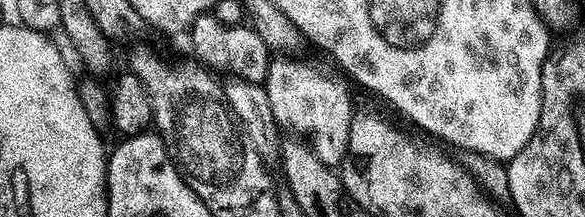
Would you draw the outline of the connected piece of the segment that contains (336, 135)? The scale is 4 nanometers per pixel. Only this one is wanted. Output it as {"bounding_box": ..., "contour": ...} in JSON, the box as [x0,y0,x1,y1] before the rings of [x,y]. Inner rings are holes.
{"bounding_box":[264,57,352,168],"contour":[[[278,57],[270,64],[264,86],[268,101],[272,104],[272,117],[279,128],[286,130],[287,127],[298,134],[295,136],[308,141],[320,161],[337,168],[346,158],[348,149],[348,129],[352,114],[350,95],[345,85],[337,83],[332,76],[306,63],[297,63],[296,60],[294,57]]]}

